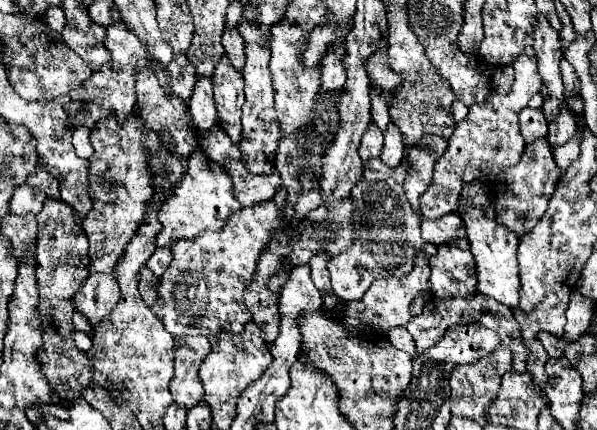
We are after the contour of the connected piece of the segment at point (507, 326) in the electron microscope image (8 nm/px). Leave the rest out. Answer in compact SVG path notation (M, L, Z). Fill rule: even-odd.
M473 294L469 298L429 298L423 306L423 312L419 316L413 316L411 322L407 324L409 334L415 338L417 344L417 352L429 348L433 342L437 342L437 338L441 338L441 334L455 324L479 324L485 326L489 330L493 330L495 334L499 334L501 344L505 348L509 348L513 352L513 370L515 372L525 372L525 344L521 342L519 330L517 330L517 322L513 322L513 314L509 306L501 306L501 302L483 296L483 294Z

